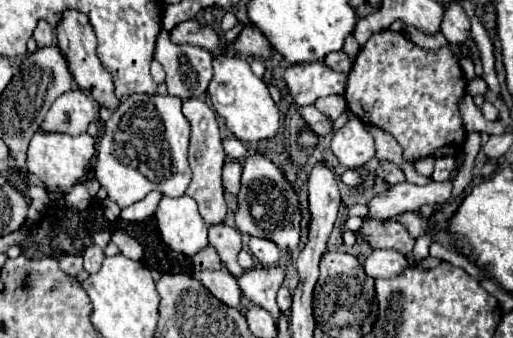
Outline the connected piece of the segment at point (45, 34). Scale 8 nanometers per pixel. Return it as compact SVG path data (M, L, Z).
M42 19L42 21L36 25L36 29L34 29L34 39L36 39L38 47L48 47L48 45L52 45L52 41L54 41L54 29L52 29L52 25Z

